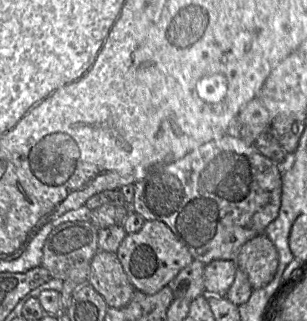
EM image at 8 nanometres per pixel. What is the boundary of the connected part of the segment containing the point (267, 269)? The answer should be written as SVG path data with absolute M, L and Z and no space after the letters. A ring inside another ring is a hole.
M266 234L258 235L240 249L236 265L245 272L253 288L257 290L269 284L279 264L276 247Z

